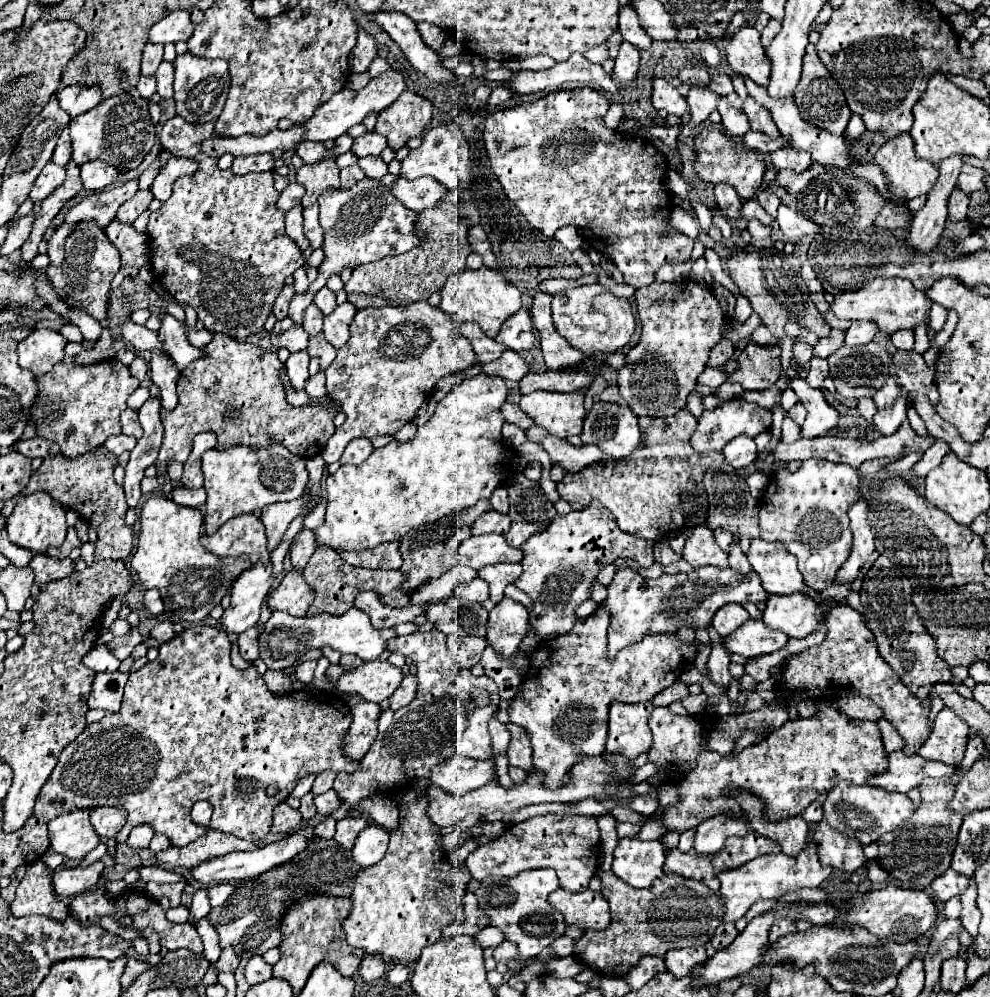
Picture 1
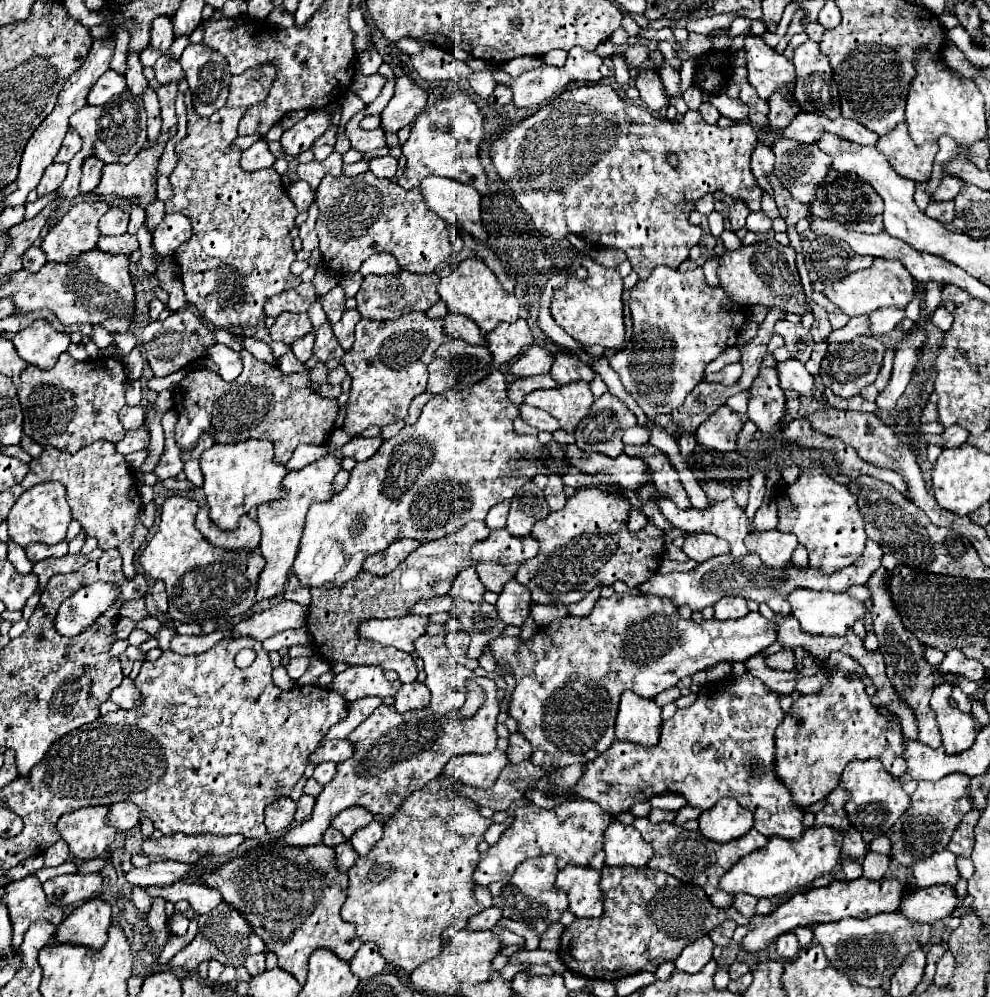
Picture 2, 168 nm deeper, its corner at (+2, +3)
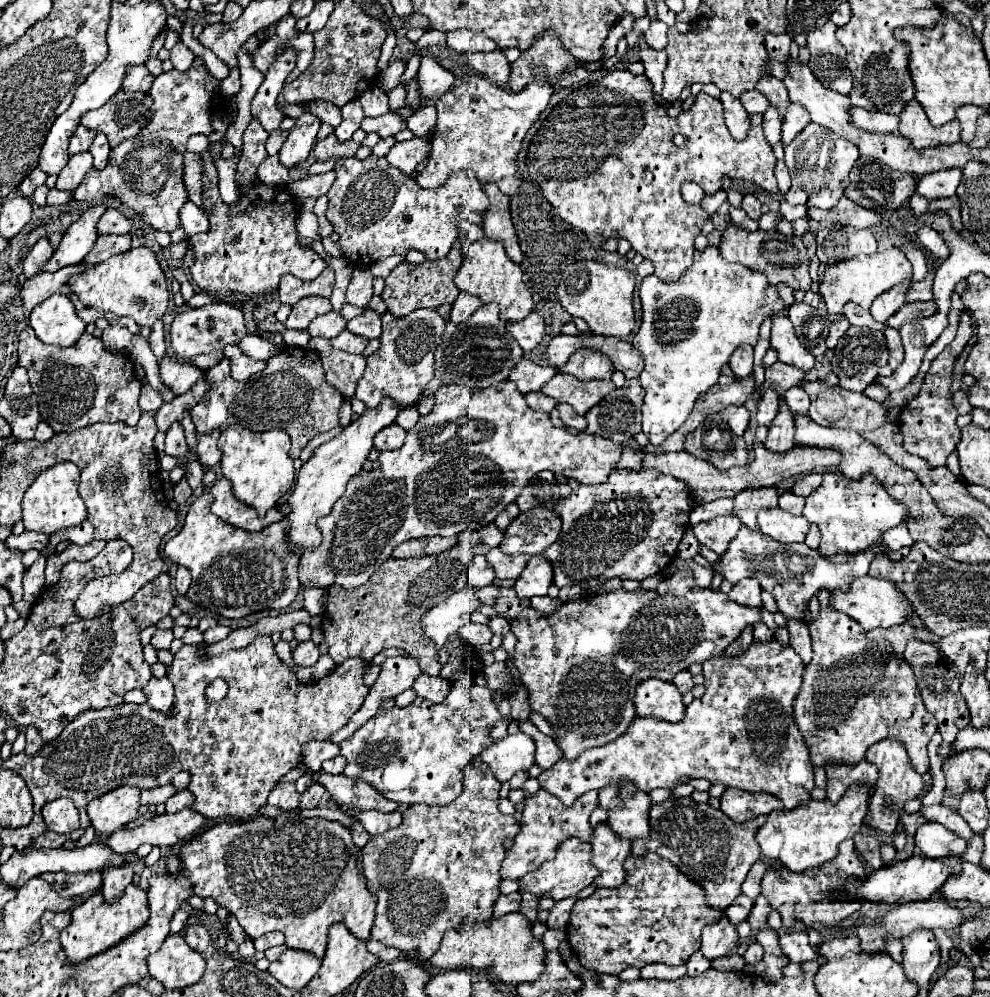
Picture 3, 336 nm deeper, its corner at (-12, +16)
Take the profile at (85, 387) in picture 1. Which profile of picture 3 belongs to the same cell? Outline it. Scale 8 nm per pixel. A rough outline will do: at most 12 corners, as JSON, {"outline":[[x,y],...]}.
{"outline":[[88,332],[42,344],[18,366],[54,432],[140,418],[128,356]]}

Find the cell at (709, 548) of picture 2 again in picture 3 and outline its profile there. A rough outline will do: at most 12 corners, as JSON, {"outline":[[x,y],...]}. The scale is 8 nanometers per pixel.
{"outline":[[718,516],[694,526],[700,544],[724,554],[738,534],[734,516]]}

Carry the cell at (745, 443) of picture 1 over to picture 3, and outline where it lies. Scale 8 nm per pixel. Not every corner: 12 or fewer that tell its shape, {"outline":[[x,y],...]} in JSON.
{"outline":[[774,390],[762,396],[758,424],[768,426],[778,412],[778,394]]}

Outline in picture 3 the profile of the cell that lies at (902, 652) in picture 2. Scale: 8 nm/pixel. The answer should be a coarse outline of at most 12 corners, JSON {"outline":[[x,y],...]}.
{"outline":[[912,638],[912,666],[924,706],[938,720],[948,756],[970,712],[956,666],[934,644]]}

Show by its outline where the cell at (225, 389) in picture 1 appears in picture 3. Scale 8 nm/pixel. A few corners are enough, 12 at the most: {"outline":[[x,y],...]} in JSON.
{"outline":[[284,348],[242,382],[224,358],[190,412],[200,434],[280,428],[296,458],[344,396],[320,356]]}

